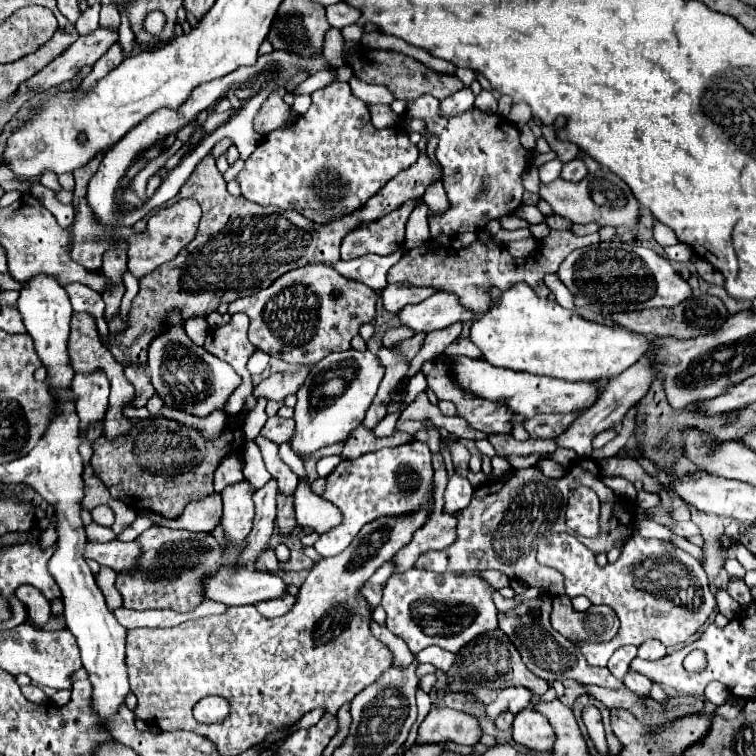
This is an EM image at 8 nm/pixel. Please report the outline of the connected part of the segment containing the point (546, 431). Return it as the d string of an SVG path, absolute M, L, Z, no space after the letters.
M579 411L557 413L557 415L543 413L543 415L535 415L531 419L523 419L521 415L513 415L511 425L523 423L523 427L531 435L531 439L551 439L551 437L559 437L577 417L579 417Z

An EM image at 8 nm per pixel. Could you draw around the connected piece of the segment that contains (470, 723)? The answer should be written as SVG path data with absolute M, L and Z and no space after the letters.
M431 707L431 711L417 729L415 743L423 745L423 743L455 741L461 745L475 745L479 737L481 729L475 717L449 707Z

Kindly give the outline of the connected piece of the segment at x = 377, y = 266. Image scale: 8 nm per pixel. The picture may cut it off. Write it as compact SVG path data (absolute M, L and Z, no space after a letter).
M403 249L395 251L395 255L379 257L379 255L363 255L351 261L339 261L335 265L335 271L339 271L347 279L355 279L357 283L365 283L367 287L379 291L387 285L387 271L391 265L395 265L403 255Z

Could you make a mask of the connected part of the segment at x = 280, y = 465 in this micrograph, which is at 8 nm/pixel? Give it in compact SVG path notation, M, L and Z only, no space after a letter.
M261 435L255 439L257 447L261 449L261 455L263 455L263 461L269 469L269 473L279 481L279 489L281 493L285 495L293 495L295 487L297 487L297 475L279 459L277 455L277 445L271 443L269 439L263 439Z

